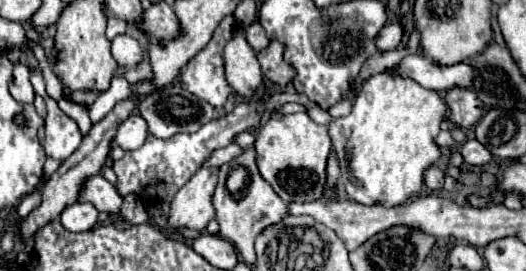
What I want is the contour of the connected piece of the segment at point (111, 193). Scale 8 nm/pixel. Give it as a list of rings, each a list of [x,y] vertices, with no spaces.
[[[91,175],[83,181],[77,201],[91,203],[97,211],[105,211],[105,213],[117,213],[123,203],[115,187],[109,181],[105,181],[101,175]]]

